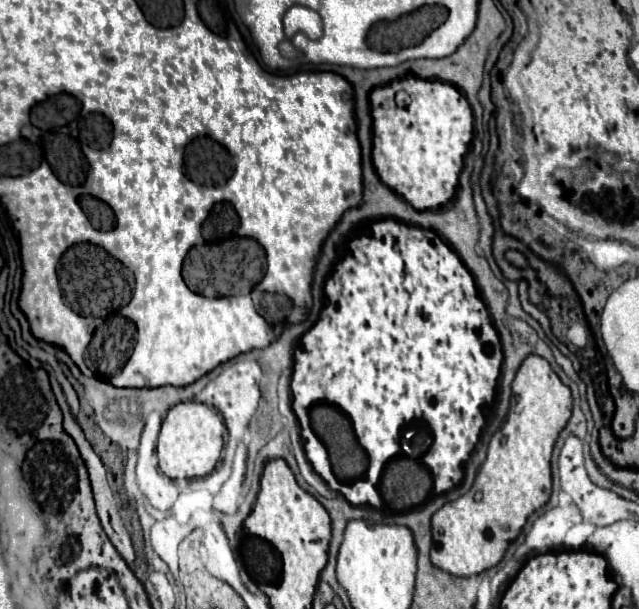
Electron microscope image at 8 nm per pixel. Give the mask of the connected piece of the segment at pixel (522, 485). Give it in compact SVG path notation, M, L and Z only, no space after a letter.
M529 355L529 359L521 363L511 383L511 401L507 419L503 427L491 437L487 447L487 459L479 467L473 487L459 499L445 503L431 517L431 533L433 533L431 563L435 567L451 575L471 577L483 573L485 569L495 567L503 559L509 543L521 533L529 515L539 507L543 507L551 497L551 451L557 435L563 431L563 427L571 417L571 407L573 407L571 389L561 383L561 379L553 373L551 365L543 357Z

